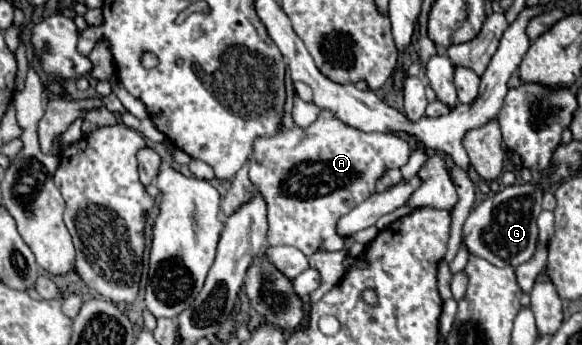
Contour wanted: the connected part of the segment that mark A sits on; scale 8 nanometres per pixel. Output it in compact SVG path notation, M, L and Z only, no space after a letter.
M323 110L307 128L293 126L275 136L257 138L249 160L249 180L267 204L269 244L295 246L305 256L319 248L341 250L343 240L335 232L337 220L367 200L387 170L405 166L409 154L405 138L393 132L361 132L345 126L329 110Z

